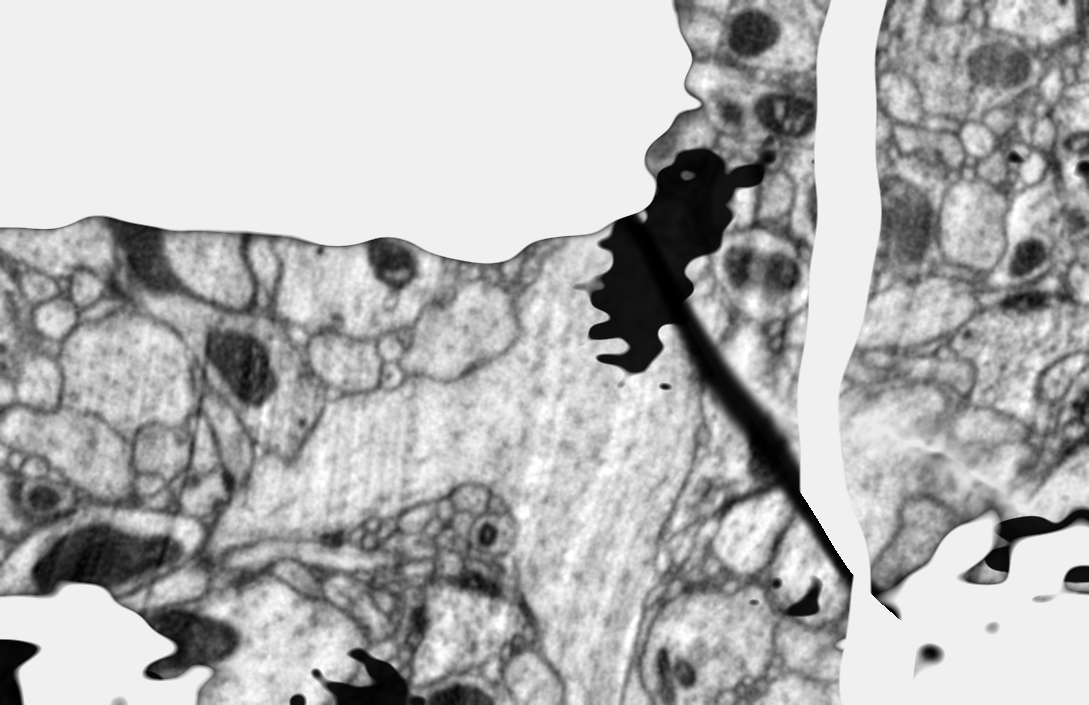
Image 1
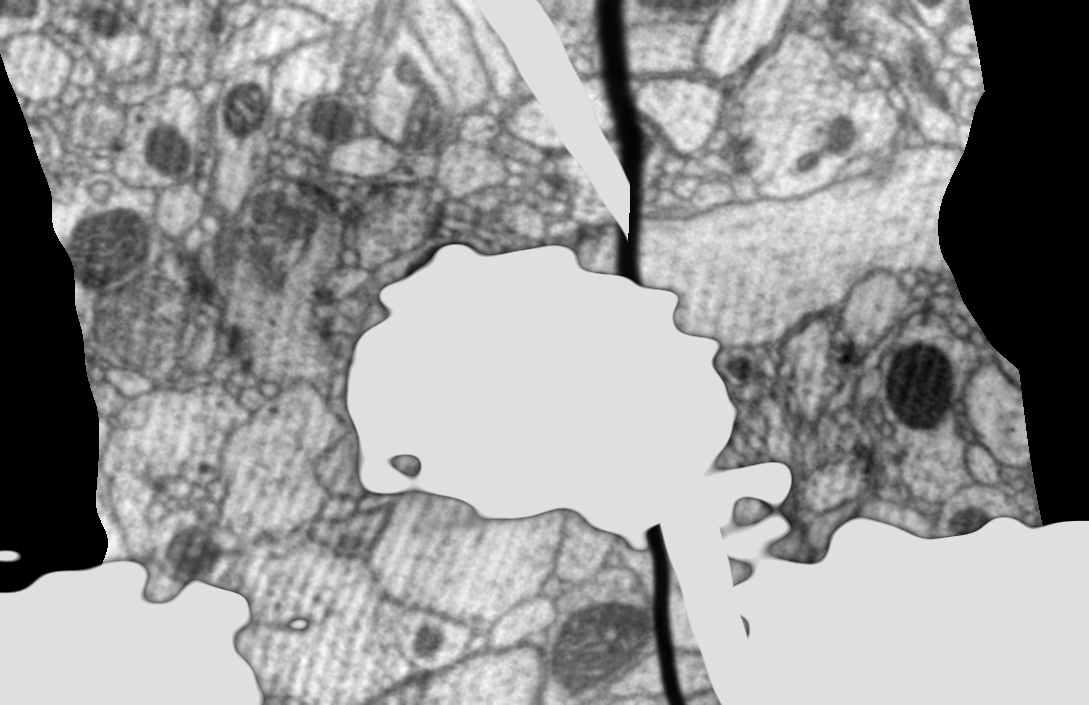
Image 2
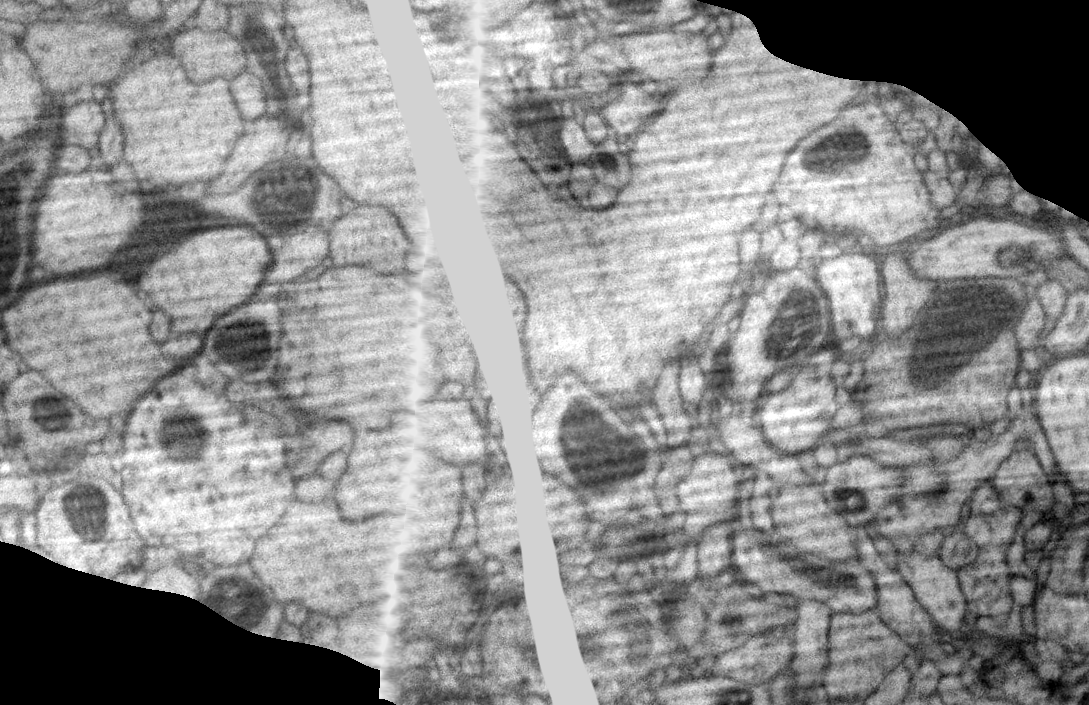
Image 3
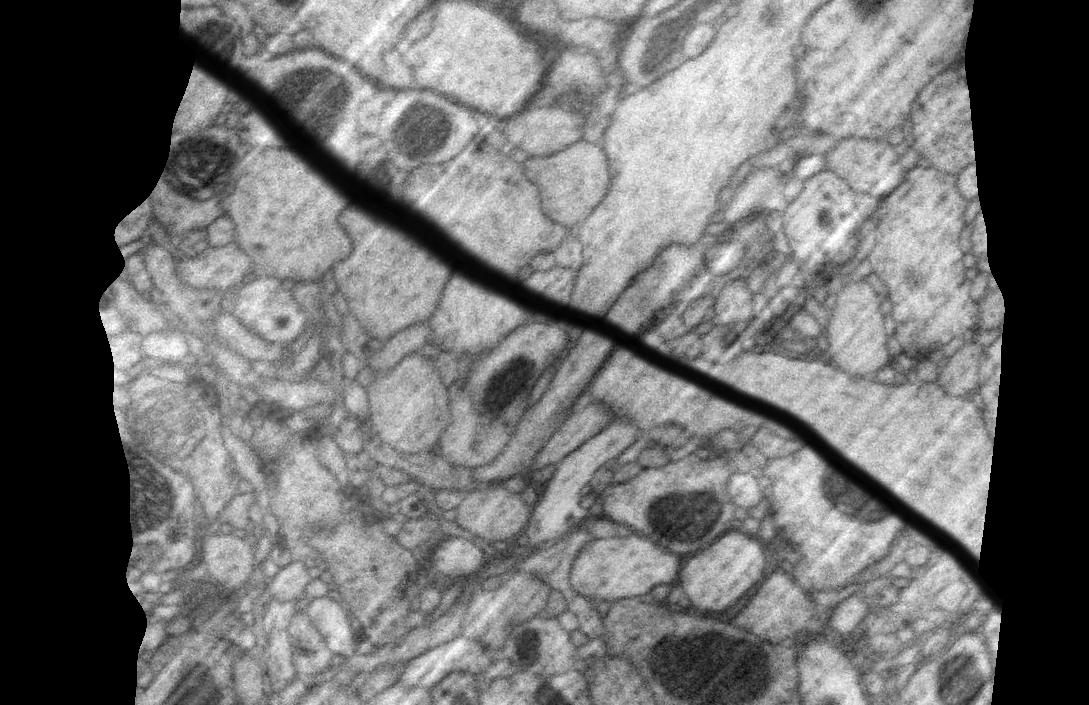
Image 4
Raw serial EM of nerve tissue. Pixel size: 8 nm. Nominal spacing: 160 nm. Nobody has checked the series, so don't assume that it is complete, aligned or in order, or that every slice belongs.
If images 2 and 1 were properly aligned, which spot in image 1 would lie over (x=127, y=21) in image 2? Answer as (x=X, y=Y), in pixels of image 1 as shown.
(x=958, y=25)

